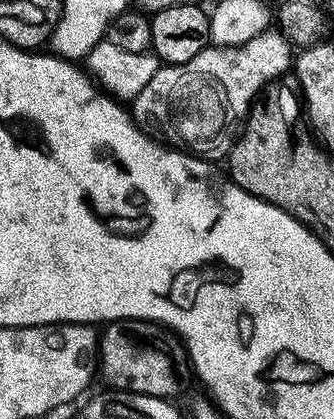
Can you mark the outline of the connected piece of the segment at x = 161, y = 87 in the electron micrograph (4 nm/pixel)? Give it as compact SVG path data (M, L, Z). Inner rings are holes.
M279 31L260 35L252 39L252 43L241 45L239 49L207 47L204 51L200 51L200 55L196 55L196 59L192 59L192 63L159 68L155 78L148 83L148 87L132 101L132 116L139 126L153 131L159 138L165 139L179 150L211 163L225 162L242 135L254 102L265 94L269 86L285 78L282 76L289 69L291 72L295 61L295 50Z

